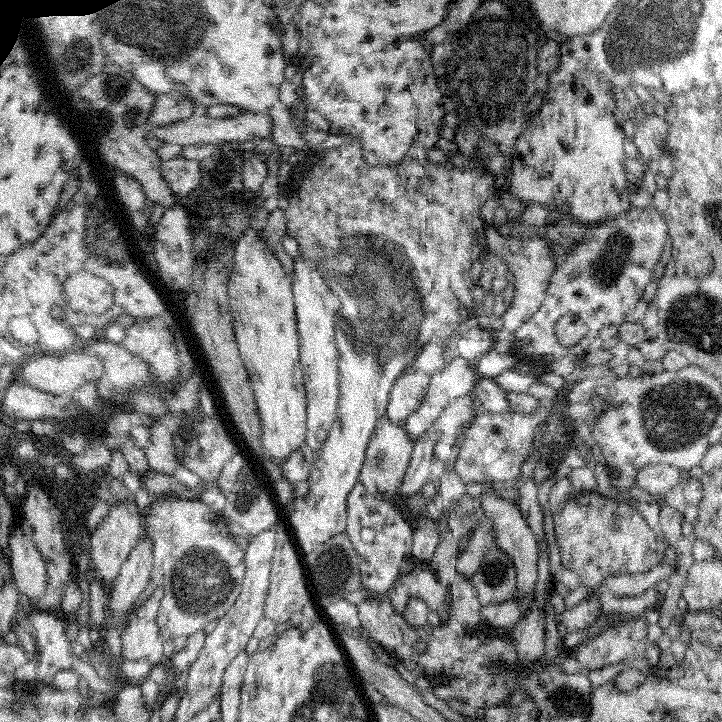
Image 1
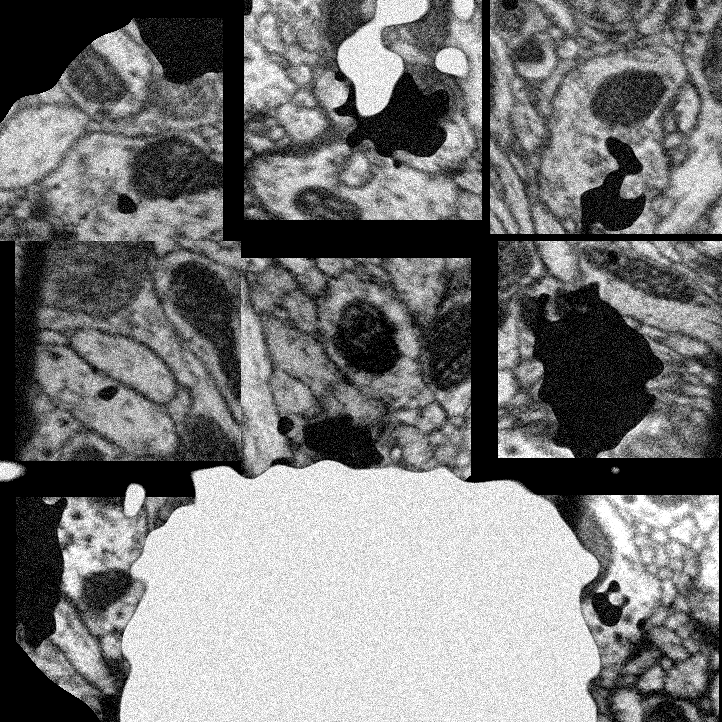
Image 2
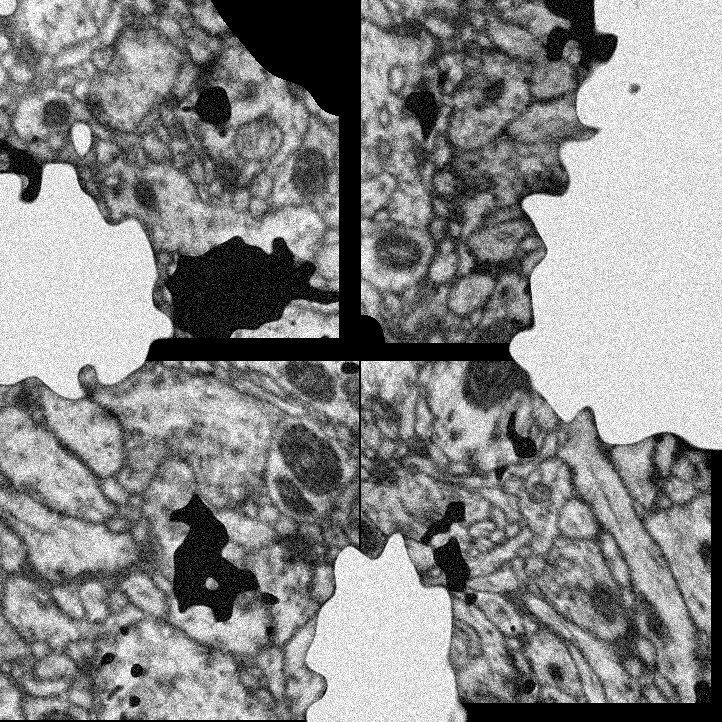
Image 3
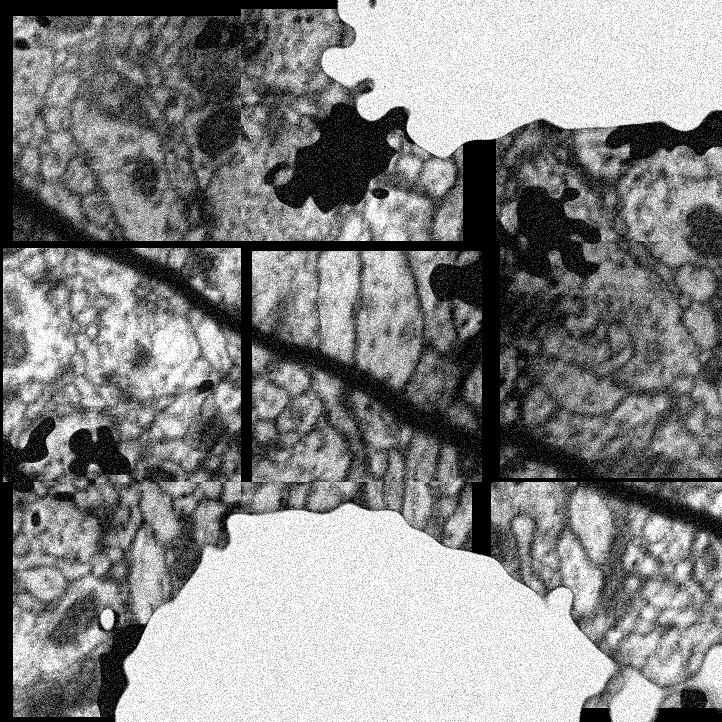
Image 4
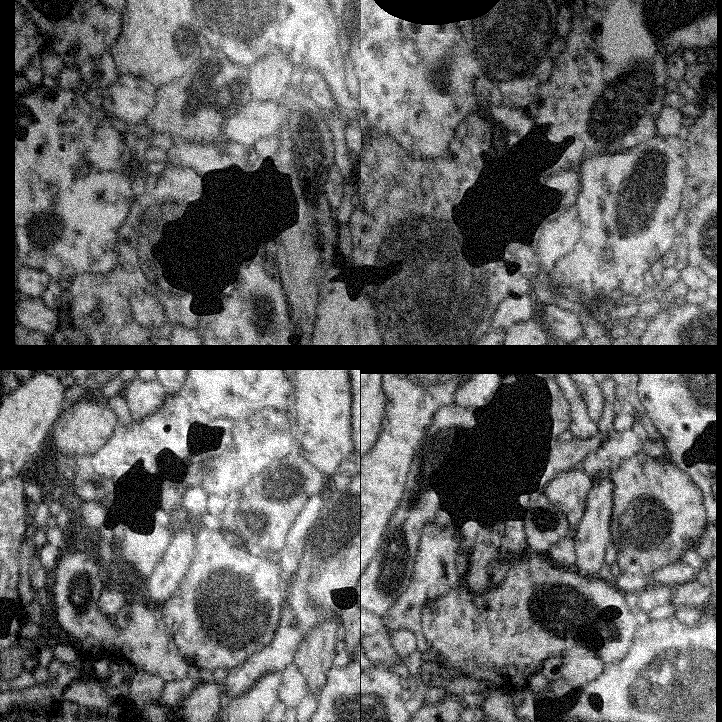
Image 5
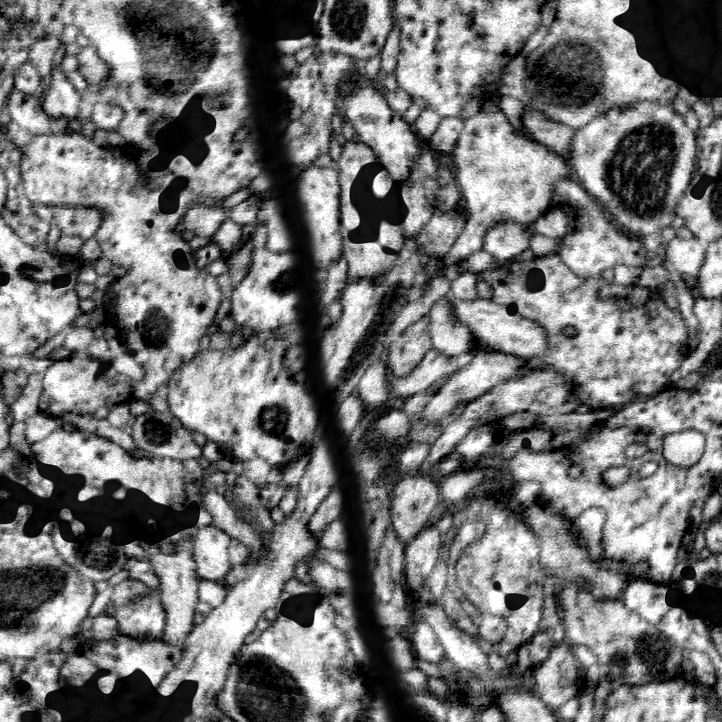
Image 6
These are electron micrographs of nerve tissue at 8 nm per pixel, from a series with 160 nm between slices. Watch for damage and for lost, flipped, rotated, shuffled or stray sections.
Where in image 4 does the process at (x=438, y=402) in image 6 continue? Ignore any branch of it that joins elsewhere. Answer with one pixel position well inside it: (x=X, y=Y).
(x=537, y=409)

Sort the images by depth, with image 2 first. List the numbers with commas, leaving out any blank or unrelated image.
2, 5, 1, 4, 3, 6

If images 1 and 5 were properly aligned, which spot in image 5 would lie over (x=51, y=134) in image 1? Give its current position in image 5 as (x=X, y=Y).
(x=101, y=159)

